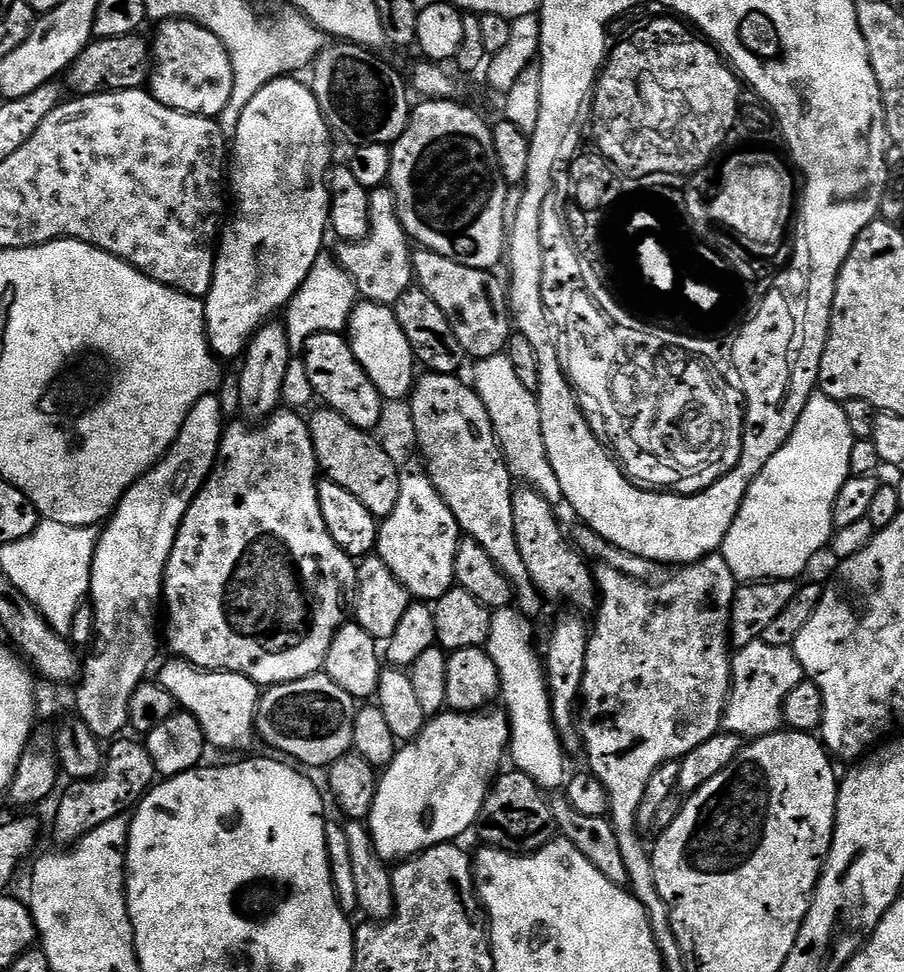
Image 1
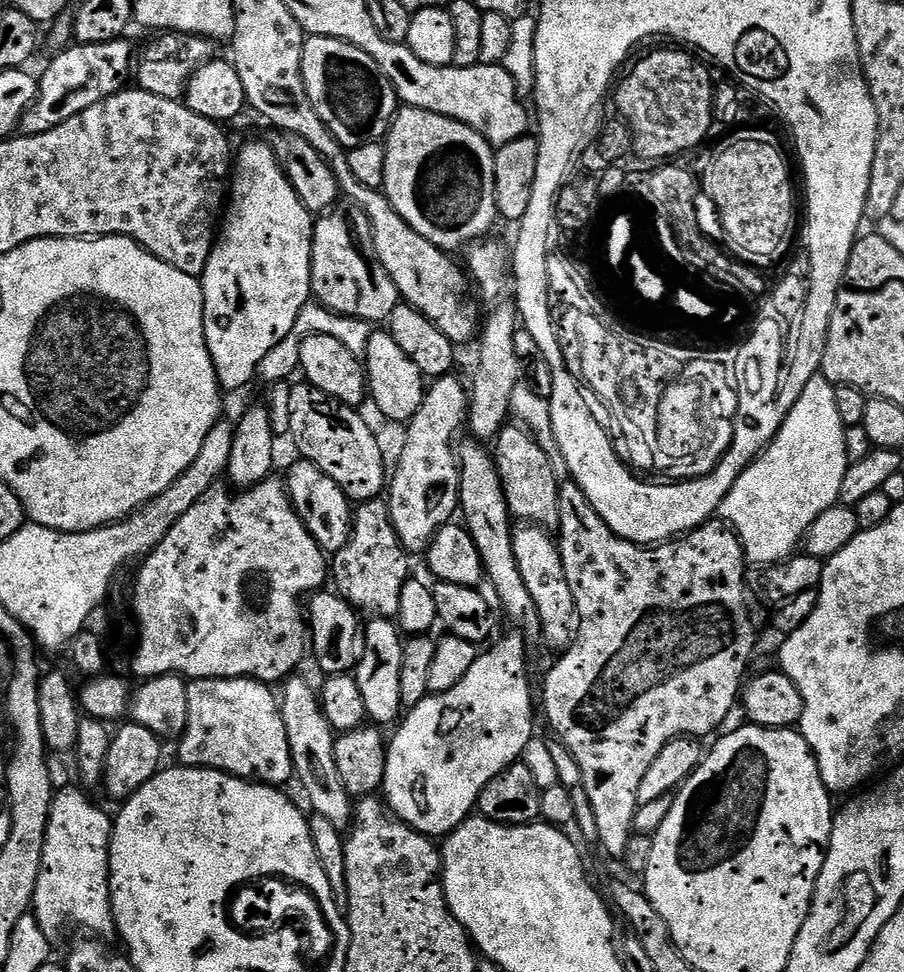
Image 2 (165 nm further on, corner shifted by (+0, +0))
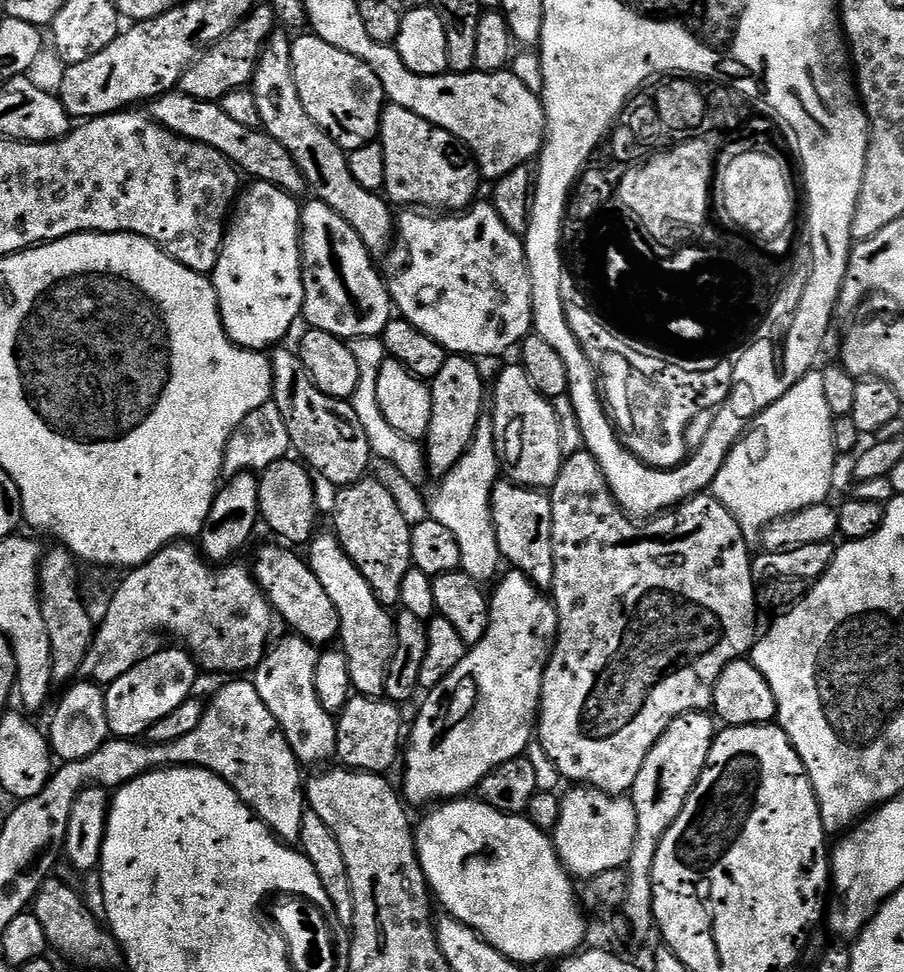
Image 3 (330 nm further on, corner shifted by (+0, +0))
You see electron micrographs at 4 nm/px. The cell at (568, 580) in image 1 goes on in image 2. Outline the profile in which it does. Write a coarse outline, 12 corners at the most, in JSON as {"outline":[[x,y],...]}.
{"outline":[[516,422],[494,441],[509,513],[559,529],[550,458]]}

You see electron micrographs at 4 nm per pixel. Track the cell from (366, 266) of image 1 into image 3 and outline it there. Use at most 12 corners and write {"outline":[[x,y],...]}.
{"outline":[[326,202],[300,210],[302,320],[351,342],[394,319],[385,277]]}

